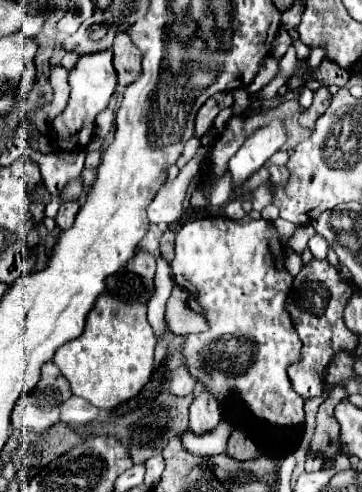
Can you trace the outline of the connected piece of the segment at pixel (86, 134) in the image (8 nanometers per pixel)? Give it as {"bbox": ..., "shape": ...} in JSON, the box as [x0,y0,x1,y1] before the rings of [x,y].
{"bbox":[52,49,116,151],"shape":[[[110,49],[104,51],[96,51],[90,55],[82,55],[76,63],[76,67],[70,71],[70,99],[68,99],[68,107],[54,119],[52,129],[58,135],[56,145],[60,149],[68,149],[68,151],[78,151],[84,149],[86,143],[92,139],[94,135],[94,119],[96,115],[106,109],[112,93],[116,91],[116,69],[112,65],[114,53]]]}

